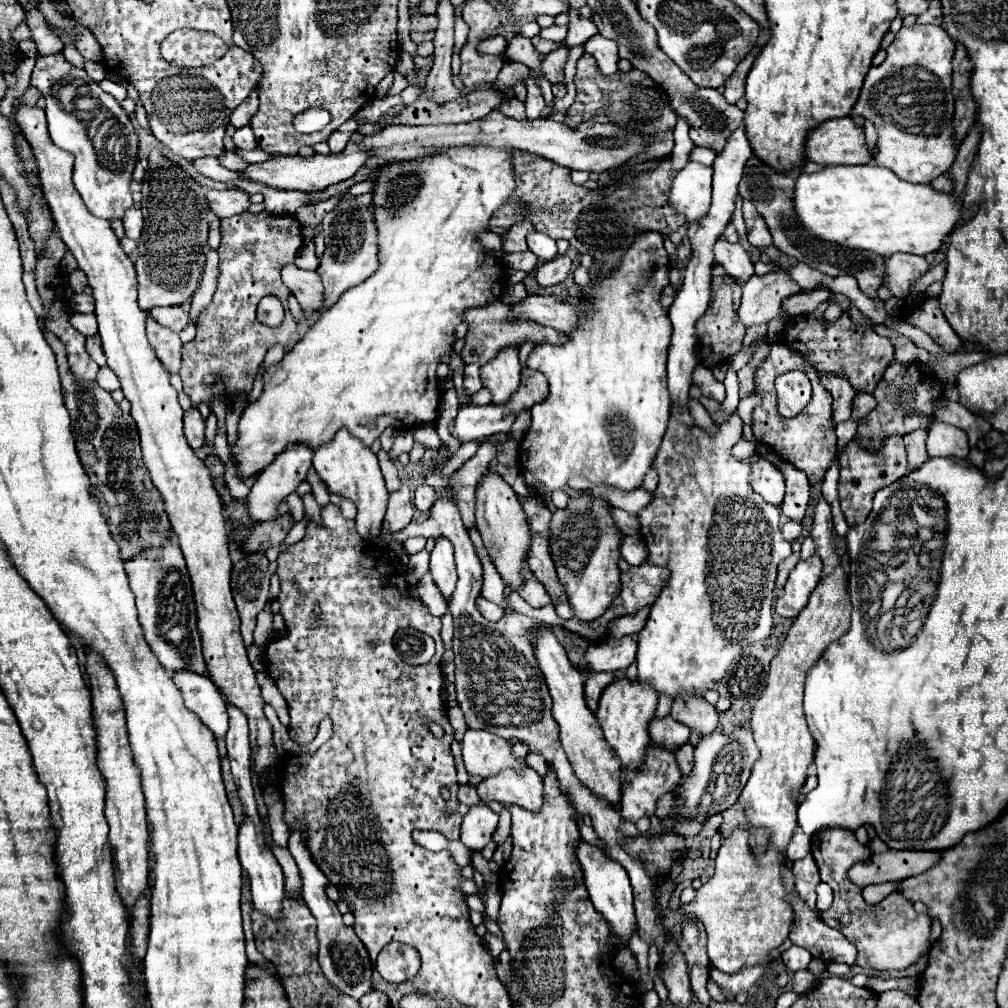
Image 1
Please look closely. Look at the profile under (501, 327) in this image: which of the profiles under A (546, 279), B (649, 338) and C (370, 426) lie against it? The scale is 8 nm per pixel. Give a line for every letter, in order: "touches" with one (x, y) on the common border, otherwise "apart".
A: apart
B: touches (553, 343)
C: touches (478, 306)

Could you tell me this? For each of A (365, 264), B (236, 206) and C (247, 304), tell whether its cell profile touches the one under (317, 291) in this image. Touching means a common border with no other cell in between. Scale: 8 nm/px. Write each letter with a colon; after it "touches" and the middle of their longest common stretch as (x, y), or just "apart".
A: touches (323, 288)
B: apart
C: touches (289, 294)

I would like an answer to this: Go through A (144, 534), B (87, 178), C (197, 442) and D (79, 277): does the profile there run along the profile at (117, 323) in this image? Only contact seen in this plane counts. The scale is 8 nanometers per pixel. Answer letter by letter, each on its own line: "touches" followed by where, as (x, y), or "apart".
A: touches (150, 475)
B: touches (72, 170)
C: touches (184, 433)
D: touches (85, 275)

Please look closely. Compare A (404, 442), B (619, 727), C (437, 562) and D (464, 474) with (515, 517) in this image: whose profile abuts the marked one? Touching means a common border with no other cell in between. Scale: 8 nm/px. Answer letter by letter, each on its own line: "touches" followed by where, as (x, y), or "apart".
A: apart
B: apart
C: apart
D: touches (475, 498)

